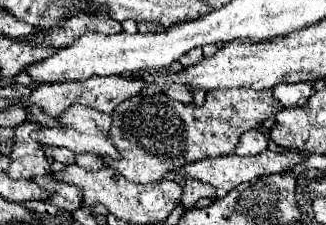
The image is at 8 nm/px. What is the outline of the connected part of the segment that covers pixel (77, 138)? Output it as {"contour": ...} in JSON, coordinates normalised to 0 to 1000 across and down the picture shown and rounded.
{"contour":[[[221,462],[209,489],[196,489],[178,516],[178,560],[172,569],[147,569],[129,560],[123,578],[110,578],[98,596],[98,613],[135,649],[196,649],[209,667],[221,667],[227,684],[258,684],[258,676],[288,676],[288,684],[313,684],[313,693],[337,693],[356,702],[356,658],[331,631],[331,596],[337,596],[337,551],[344,524],[331,507],[313,507],[288,480],[252,471],[252,462]]]}

